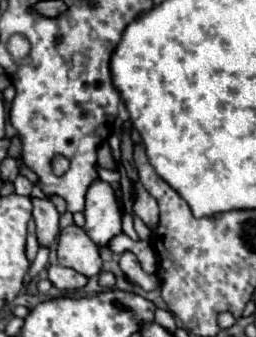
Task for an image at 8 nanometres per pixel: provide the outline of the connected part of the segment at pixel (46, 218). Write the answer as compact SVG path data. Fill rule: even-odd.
M31 198L33 202L33 220L37 224L39 244L51 246L55 236L59 234L59 212L49 198Z

